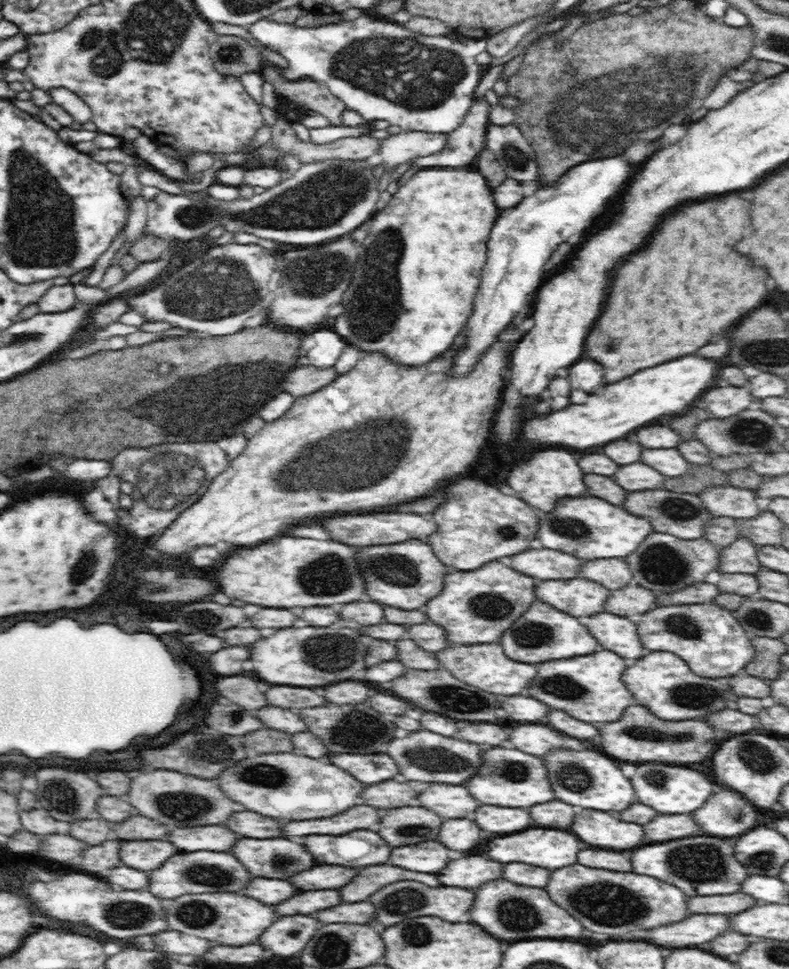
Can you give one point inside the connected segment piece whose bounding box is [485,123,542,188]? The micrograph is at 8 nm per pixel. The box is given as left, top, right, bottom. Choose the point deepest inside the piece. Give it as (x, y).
(517, 156)

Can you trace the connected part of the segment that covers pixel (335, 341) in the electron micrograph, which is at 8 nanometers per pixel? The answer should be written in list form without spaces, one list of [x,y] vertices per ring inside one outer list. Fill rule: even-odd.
[[[322,330],[314,332],[314,346],[307,352],[309,364],[316,368],[332,368],[340,358],[345,339],[333,331]]]

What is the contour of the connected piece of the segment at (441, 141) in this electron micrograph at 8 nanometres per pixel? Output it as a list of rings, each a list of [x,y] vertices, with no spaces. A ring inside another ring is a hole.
[[[402,131],[380,140],[380,150],[370,160],[376,164],[396,168],[397,165],[440,152],[446,146],[446,134]]]

